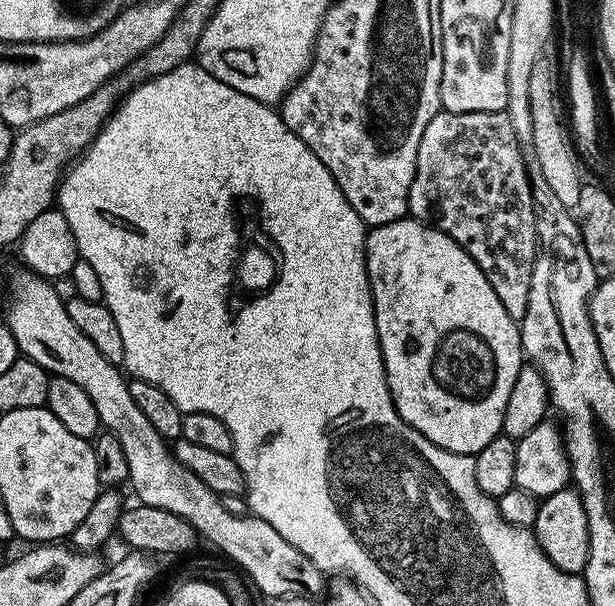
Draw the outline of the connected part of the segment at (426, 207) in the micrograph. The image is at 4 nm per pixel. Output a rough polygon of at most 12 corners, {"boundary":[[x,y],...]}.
{"boundary":[[505,110],[423,128],[409,214],[521,319],[539,249]]}

